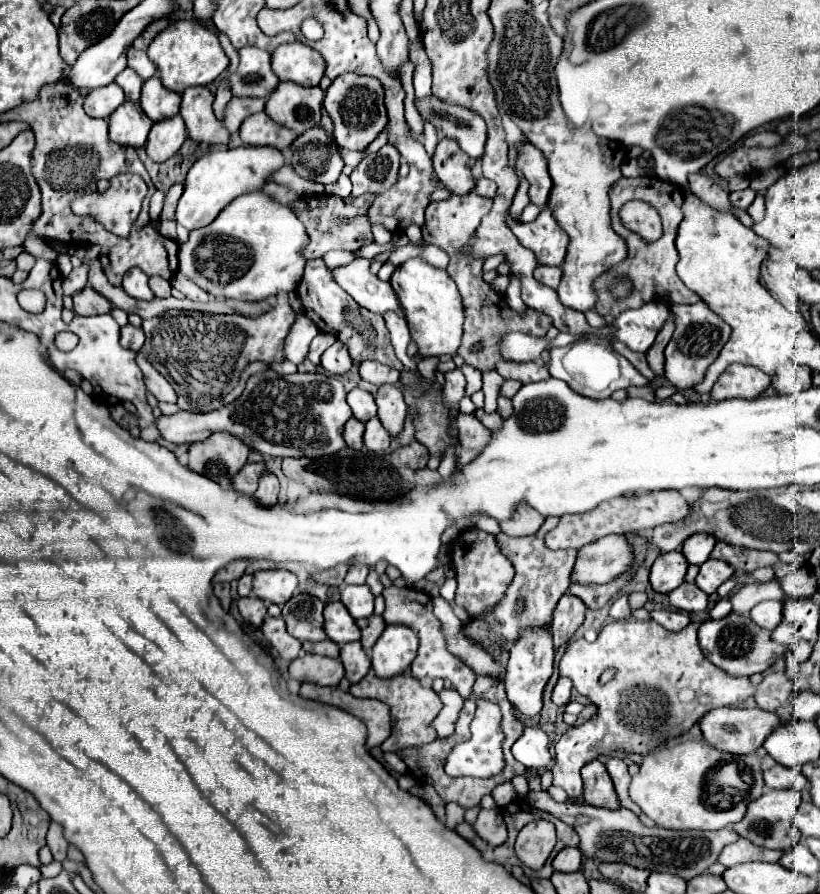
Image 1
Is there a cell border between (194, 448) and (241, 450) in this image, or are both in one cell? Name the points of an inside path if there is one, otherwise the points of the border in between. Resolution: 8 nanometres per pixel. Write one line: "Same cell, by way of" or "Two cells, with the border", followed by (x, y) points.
Same cell, by way of (218, 448)

